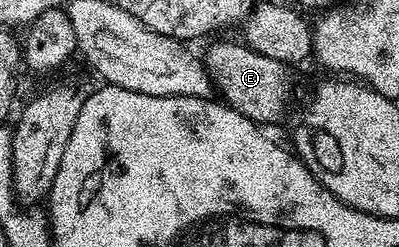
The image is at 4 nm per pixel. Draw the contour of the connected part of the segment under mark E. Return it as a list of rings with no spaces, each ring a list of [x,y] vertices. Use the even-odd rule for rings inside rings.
[[[240,40],[237,41],[217,41],[203,53],[206,71],[212,77],[212,84],[218,90],[221,88],[219,97],[224,104],[258,125],[269,127],[272,121],[280,119],[289,101],[294,70],[279,59],[271,59]]]

